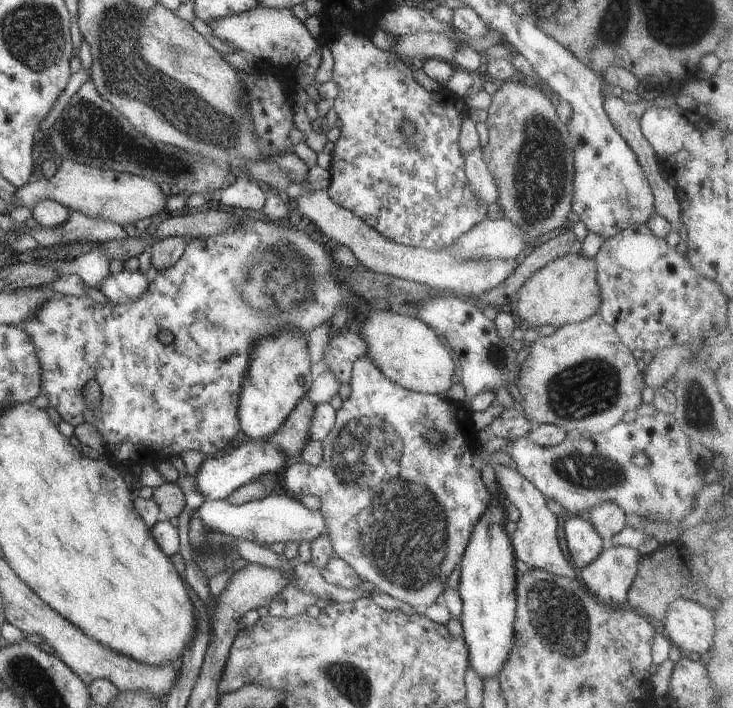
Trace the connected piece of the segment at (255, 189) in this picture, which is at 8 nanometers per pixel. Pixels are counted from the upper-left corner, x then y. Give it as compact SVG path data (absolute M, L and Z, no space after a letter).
M245 175L220 190L221 204L244 210L262 210L267 192L261 190L255 181Z

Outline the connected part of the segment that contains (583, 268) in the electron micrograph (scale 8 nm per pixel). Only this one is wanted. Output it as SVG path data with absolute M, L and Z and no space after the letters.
M568 254L547 262L519 288L514 316L520 326L534 328L550 324L555 329L567 323L581 322L598 312L600 290L593 257Z

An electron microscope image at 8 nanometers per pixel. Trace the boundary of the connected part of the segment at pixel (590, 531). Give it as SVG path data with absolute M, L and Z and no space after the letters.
M569 516L564 522L564 539L573 564L582 569L604 548L603 539L595 532L586 516Z

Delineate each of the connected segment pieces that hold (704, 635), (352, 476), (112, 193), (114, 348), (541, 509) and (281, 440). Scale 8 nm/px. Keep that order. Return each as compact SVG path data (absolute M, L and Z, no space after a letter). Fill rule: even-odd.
M678 598L668 604L662 623L668 641L683 654L695 652L705 658L709 654L714 635L713 611Z
M365 354L355 359L352 364L351 376L348 382L349 396L342 401L336 410L334 425L322 440L322 459L316 466L307 463L291 464L283 472L283 484L297 494L313 495L319 498L318 511L323 515L326 522L327 535L333 550L333 555L343 559L362 578L367 580L368 588L376 588L385 594L389 594L405 604L409 604L415 613L422 613L443 592L447 575L452 568L460 562L463 549L467 544L471 529L485 507L489 504L490 494L481 481L479 470L471 466L471 458L476 451L477 431L471 420L471 413L461 401L453 402L440 395L430 395L408 391L402 386L387 380L382 372L374 365L374 362ZM426 431L442 432L442 439L431 444L426 437Z
M65 159L61 161L61 164L59 164L59 167L53 176L50 176L48 179L42 177L40 180L19 187L14 192L13 207L26 206L31 210L31 208L36 205L36 202L40 202L40 200L43 199L49 199L57 202L57 204L61 204L61 206L64 206L69 211L77 211L88 217L110 220L123 227L128 224L133 225L136 220L143 220L143 218L148 218L157 214L157 212L161 210L161 207L165 206L165 201L168 196L169 194L166 188L159 187L150 180L145 180L141 177L127 173L116 173L110 170L88 167Z
M238 218L240 224L231 231L224 231L223 234L211 237L193 237L187 239L185 250L181 253L179 260L169 268L157 271L148 287L135 300L129 302L109 303L101 305L92 301L89 297L74 297L57 293L53 295L30 319L27 319L20 328L31 337L32 344L36 350L36 357L40 364L40 394L47 396L49 402L47 406L53 406L57 410L60 420L70 424L71 428L80 422L89 422L95 426L101 434L104 442L105 456L115 465L130 470L133 466L143 466L149 464L153 466L165 460L177 461L180 454L186 450L195 450L204 454L207 458L214 455L219 450L223 450L225 445L231 441L233 436L240 429L238 423L238 398L240 384L246 374L248 367L248 350L253 347L254 342L259 337L266 337L279 329L297 329L307 334L312 328L321 323L329 323L338 306L345 303L349 316L355 312L354 299L348 288L343 287L340 281L332 274L334 260L324 250L323 245L319 245L308 238L300 229L291 230L291 226L285 222L274 223L266 220L265 222L255 222L249 218ZM159 330L169 330L173 334L173 342L169 346L159 344L157 332ZM95 378L97 384L101 384L101 402L97 410L91 410L83 404L81 396L81 386Z
M492 464L499 490L504 494L507 503L513 504L519 511L516 528L511 534L511 544L514 558L525 562L531 568L543 568L553 574L565 578L574 578L573 566L563 558L559 542L557 542L556 516L545 505L546 498L522 474L515 469L503 465Z
M301 398L284 418L281 426L270 436L269 441L287 456L298 456L308 441L307 428L313 409L311 402Z

